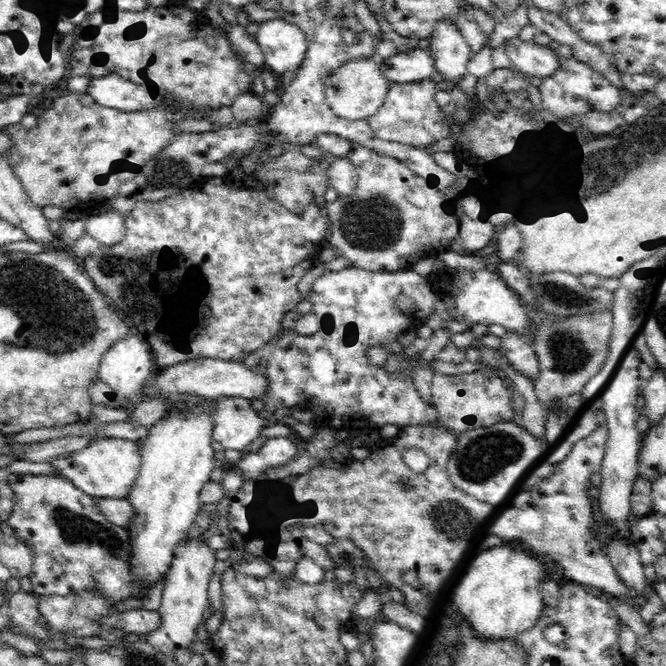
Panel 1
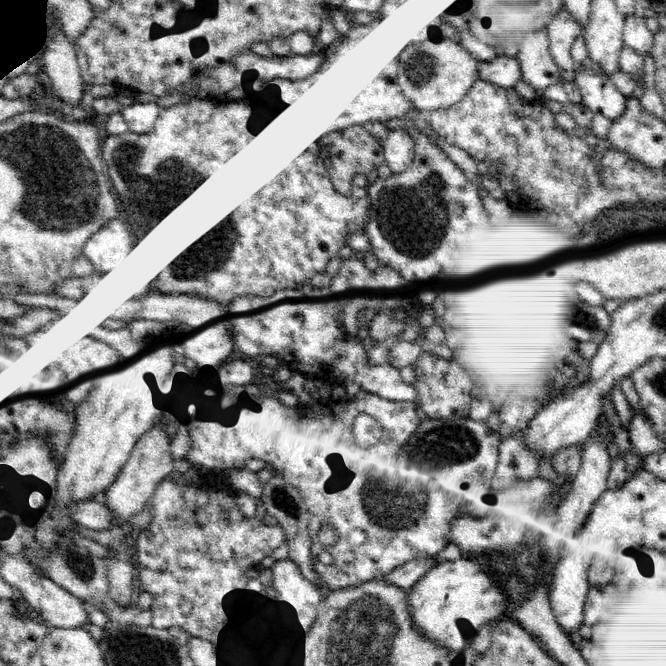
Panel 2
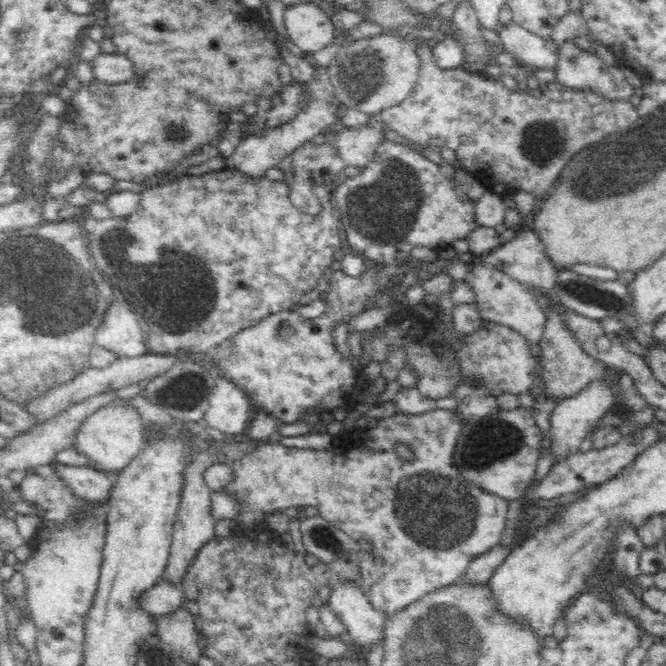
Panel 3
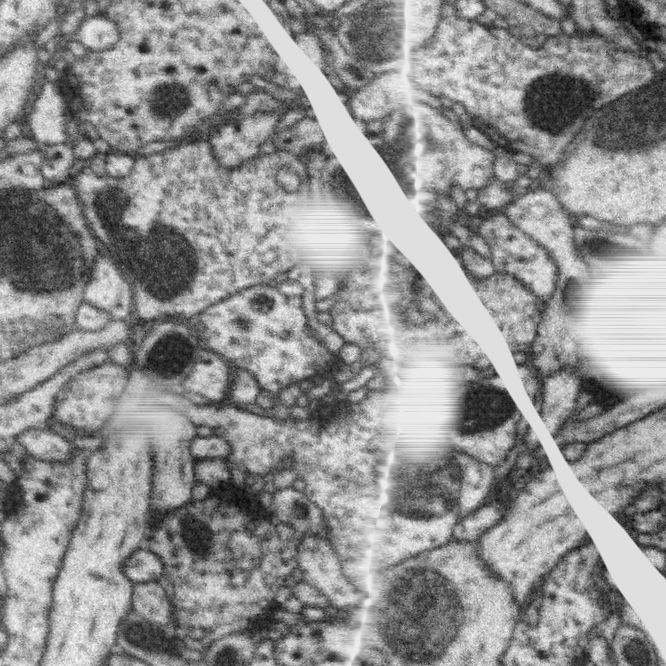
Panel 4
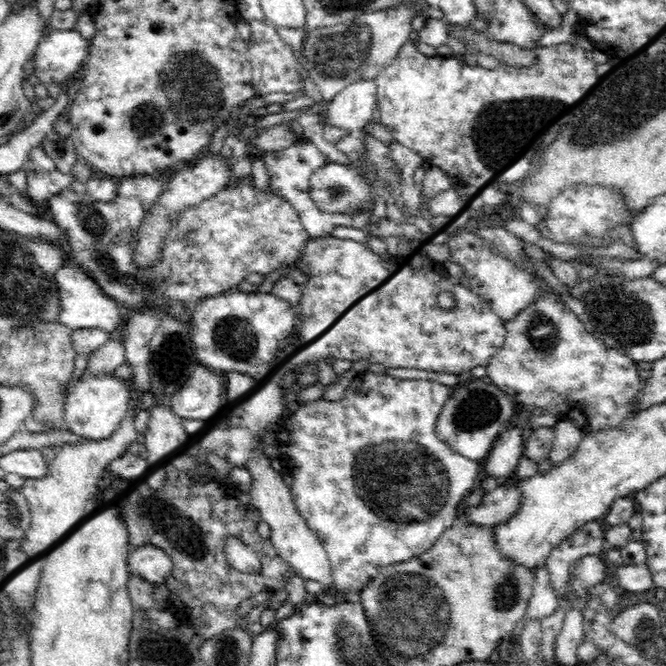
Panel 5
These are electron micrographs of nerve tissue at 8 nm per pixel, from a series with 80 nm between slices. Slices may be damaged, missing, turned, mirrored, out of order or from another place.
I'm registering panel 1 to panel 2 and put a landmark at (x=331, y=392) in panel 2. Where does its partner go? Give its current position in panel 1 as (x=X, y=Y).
(x=365, y=434)

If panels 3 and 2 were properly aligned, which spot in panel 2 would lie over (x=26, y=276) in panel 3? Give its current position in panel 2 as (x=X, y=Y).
(x=33, y=165)

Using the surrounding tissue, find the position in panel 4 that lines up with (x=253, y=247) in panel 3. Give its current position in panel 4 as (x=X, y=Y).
(x=235, y=223)

